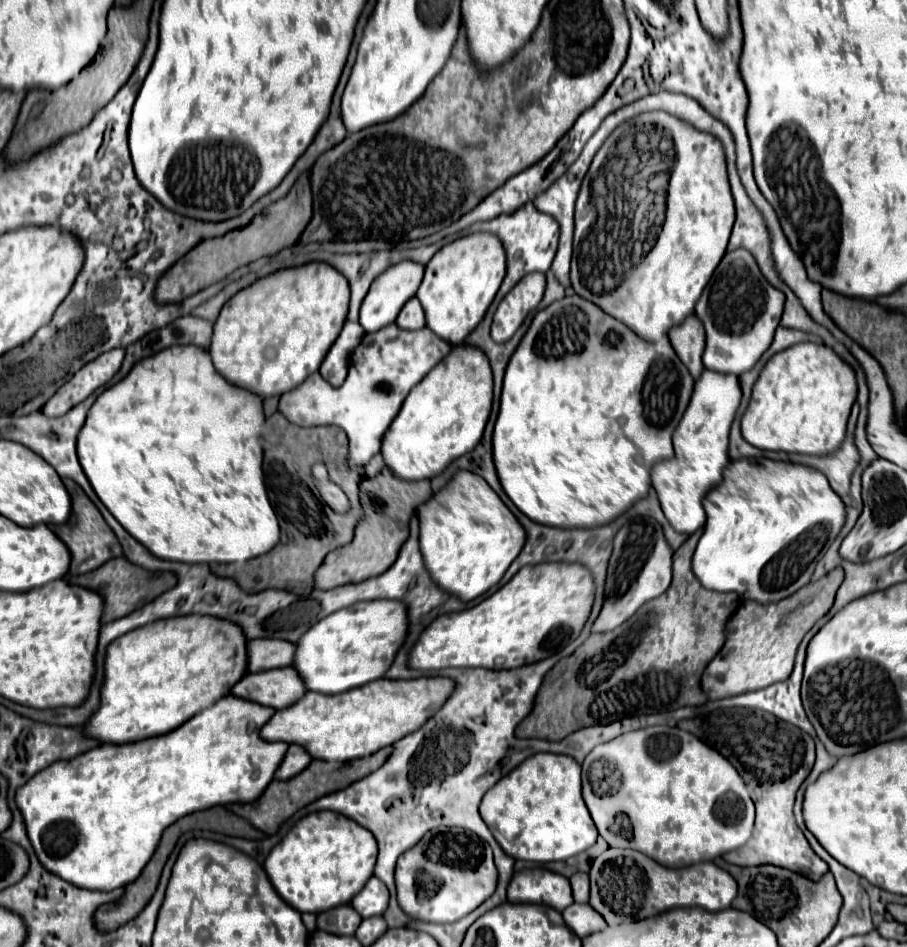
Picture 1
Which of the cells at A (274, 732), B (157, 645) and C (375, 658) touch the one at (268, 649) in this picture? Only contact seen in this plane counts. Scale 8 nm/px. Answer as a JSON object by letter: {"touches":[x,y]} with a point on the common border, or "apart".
{"A":"apart","B":{"touches":[247,656]},"C":{"touches":[294,654]}}

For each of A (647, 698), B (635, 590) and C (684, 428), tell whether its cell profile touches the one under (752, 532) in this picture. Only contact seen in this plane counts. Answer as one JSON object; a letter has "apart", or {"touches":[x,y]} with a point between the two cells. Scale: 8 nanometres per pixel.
{"A":{"touches":[698,578]},"B":"apart","C":{"touches":[709,491]}}

